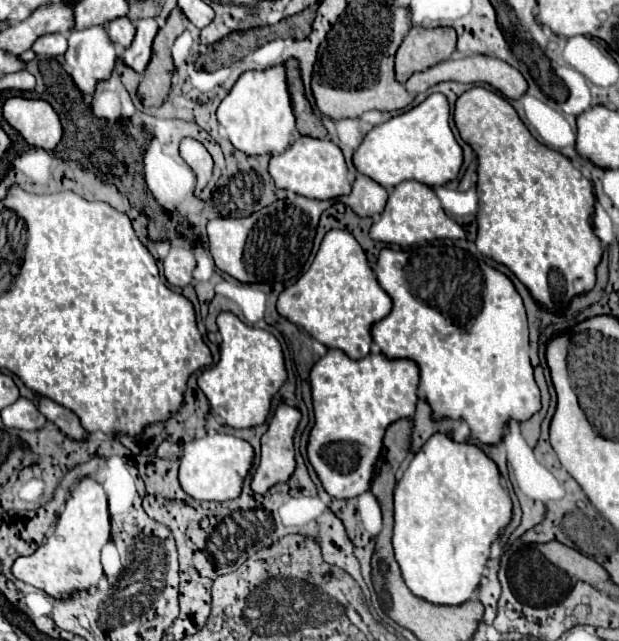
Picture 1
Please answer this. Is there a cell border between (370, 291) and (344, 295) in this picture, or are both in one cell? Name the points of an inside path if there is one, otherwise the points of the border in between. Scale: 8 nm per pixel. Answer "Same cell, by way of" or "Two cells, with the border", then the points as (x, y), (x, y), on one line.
Same cell, by way of (357, 296)

